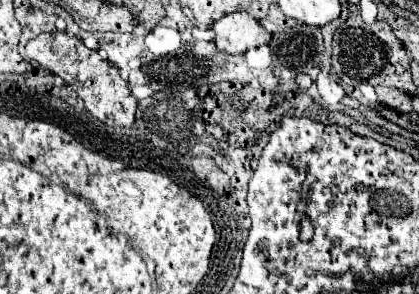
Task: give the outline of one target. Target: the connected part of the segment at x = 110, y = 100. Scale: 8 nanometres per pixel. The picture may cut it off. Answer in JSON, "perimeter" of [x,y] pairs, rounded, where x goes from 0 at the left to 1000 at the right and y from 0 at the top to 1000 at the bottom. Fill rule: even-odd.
{"perimeter":[[[103,109],[88,129],[69,136],[64,190],[84,197],[103,231],[112,231],[126,252],[141,252],[160,286],[174,293],[174,306],[189,320],[189,333],[203,347],[203,367],[232,395],[255,429],[313,429],[322,408],[327,340],[317,333],[303,279],[289,265],[279,231],[265,231],[255,204],[236,190],[232,170],[212,170],[184,122],[160,122],[155,109]]]}

